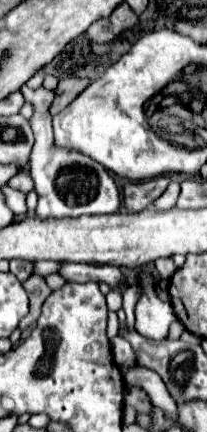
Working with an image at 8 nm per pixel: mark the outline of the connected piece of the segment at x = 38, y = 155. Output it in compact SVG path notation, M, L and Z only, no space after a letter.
M27 85L21 87L25 101L35 105L35 115L31 119L31 129L35 135L35 145L29 159L29 173L35 181L35 191L39 195L37 203L37 217L39 219L65 219L65 217L81 217L81 215L103 215L119 211L119 191L111 175L107 175L105 167L91 157L75 151L57 147L53 139L53 127L49 115L45 115L45 107L53 101L53 91L45 87L29 89Z

